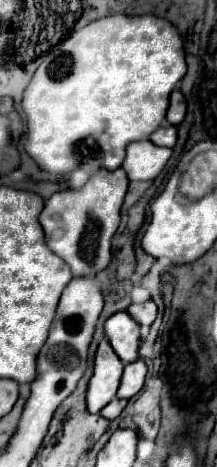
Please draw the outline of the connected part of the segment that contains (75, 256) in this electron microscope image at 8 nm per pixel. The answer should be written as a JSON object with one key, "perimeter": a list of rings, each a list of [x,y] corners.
{"perimeter":[[[101,168],[85,182],[83,188],[59,190],[45,200],[39,222],[45,230],[47,246],[71,266],[73,276],[93,276],[109,264],[111,238],[121,222],[121,204],[127,192],[127,184],[129,180],[123,168]]]}

